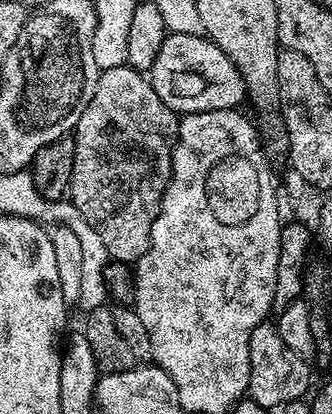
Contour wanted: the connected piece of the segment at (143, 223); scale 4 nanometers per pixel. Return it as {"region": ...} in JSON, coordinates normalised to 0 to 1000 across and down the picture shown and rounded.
{"region":[[[380,157],[298,174],[292,215],[280,215],[280,234],[256,254],[256,273],[244,273],[244,292],[232,292],[220,319],[226,377],[208,490],[256,524],[343,633],[404,640],[437,601],[449,601],[461,534],[473,534],[491,469],[515,432],[515,382],[539,333],[539,292],[542,280],[485,244],[434,174]]]}

